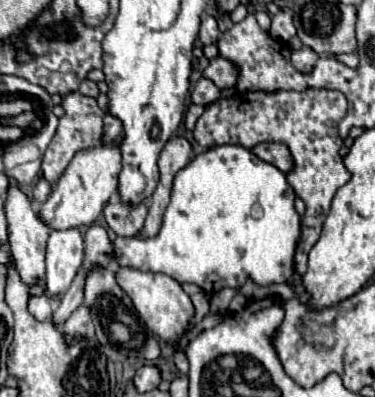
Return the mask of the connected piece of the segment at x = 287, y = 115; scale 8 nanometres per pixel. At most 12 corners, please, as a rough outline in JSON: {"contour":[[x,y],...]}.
{"contour":[[332,89],[220,97],[196,121],[210,149],[284,143],[306,203],[294,265],[350,181]]}

